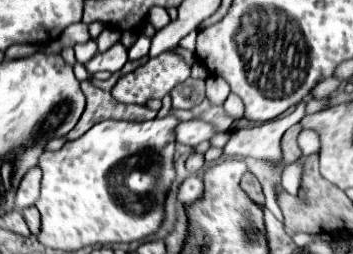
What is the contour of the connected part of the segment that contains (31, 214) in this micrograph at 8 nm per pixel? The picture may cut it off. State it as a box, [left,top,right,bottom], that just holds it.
[21,206,41,234]

